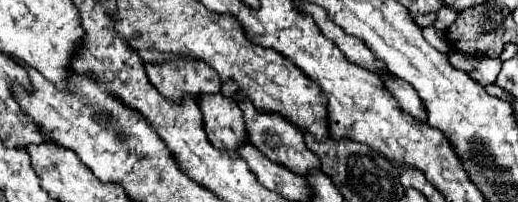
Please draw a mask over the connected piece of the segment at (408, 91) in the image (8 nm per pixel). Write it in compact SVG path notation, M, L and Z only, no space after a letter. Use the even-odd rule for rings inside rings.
M389 71L379 73L379 77L381 77L383 83L387 85L387 89L397 97L401 109L405 109L407 113L411 113L411 117L415 117L415 121L427 123L427 109L423 107L423 99L417 97L415 89L413 89L407 81L395 77L395 75L389 73Z

